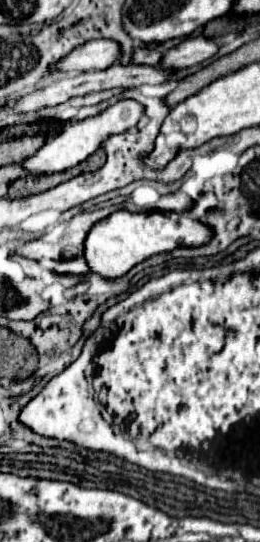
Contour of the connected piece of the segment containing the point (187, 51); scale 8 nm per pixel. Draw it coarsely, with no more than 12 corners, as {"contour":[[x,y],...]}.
{"contour":[[192,36],[170,48],[162,68],[190,68],[218,52],[218,42]]}

